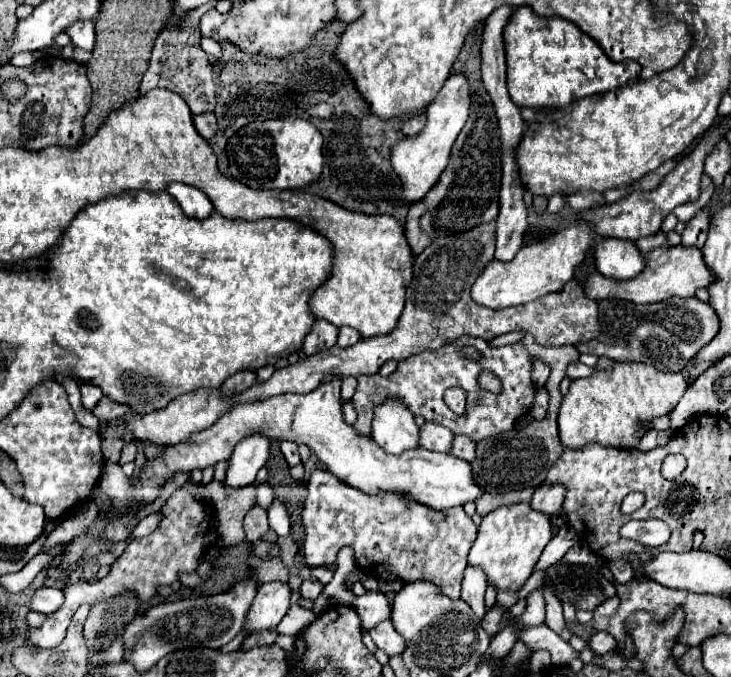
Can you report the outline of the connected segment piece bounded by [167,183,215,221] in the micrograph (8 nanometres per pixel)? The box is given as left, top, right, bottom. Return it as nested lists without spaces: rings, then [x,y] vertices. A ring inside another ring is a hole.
[[[173,183],[173,185],[169,185],[167,191],[177,199],[177,203],[181,205],[181,209],[189,217],[197,217],[197,219],[203,221],[203,219],[207,219],[215,211],[213,203],[209,201],[209,197],[203,191],[195,189],[195,187]]]

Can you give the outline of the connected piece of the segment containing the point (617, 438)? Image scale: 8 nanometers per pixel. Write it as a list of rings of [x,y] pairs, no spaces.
[[[615,363],[613,371],[595,371],[587,379],[575,379],[559,407],[559,439],[573,451],[591,443],[633,449],[651,431],[651,421],[677,407],[687,387],[683,373],[661,373],[643,363]]]

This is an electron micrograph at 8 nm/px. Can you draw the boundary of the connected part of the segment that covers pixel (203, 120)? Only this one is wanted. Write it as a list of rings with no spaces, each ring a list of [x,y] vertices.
[[[203,113],[203,115],[195,115],[193,117],[193,123],[195,123],[195,129],[199,131],[199,135],[203,135],[205,139],[213,139],[219,131],[217,127],[217,119],[215,119],[215,113]]]

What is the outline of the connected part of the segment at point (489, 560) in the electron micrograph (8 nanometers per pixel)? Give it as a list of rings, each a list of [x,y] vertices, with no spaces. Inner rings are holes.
[[[529,503],[499,507],[483,517],[479,537],[469,551],[469,565],[481,567],[497,591],[521,591],[551,537],[549,517],[533,511]]]

